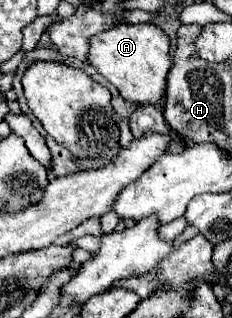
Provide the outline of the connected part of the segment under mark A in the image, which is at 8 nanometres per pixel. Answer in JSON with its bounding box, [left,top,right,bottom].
[89,24,171,106]

